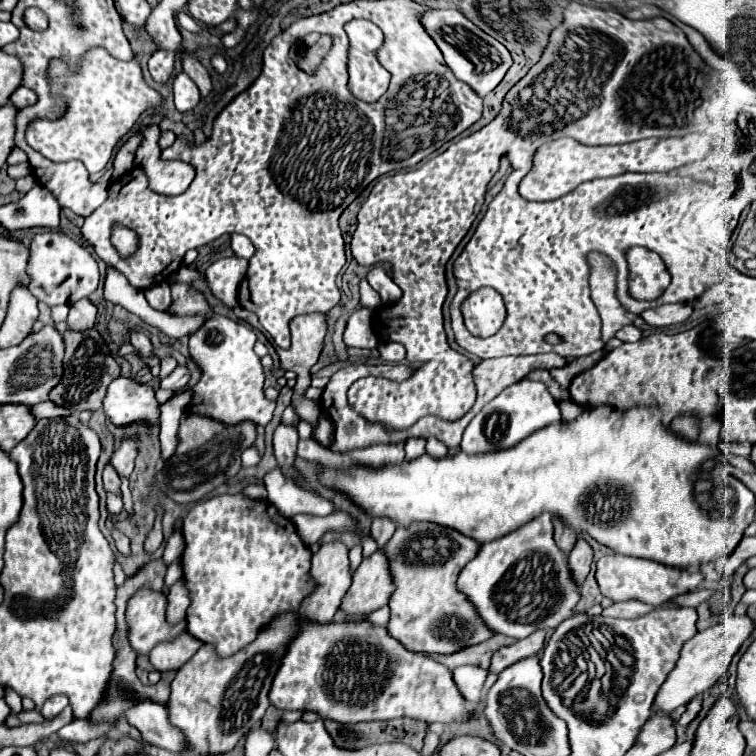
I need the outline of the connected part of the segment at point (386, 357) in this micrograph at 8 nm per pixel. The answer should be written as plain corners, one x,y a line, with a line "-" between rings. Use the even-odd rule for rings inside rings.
399,343
379,345
379,355
387,363
403,363
405,361
405,347

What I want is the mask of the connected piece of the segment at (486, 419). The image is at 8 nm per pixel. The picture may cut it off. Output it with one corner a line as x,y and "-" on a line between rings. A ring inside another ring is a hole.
519,381
511,387
507,387
503,393
499,393
493,401
489,401
467,425
461,441
461,449
465,453
487,453
497,449
509,449
535,433
537,429
559,421
561,411
557,407
557,401
547,393
547,387
539,381

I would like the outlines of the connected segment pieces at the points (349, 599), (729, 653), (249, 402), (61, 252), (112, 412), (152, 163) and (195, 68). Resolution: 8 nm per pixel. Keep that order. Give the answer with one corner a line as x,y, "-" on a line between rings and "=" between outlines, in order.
379,549
371,557
363,559
363,563
355,569
353,583
345,593
339,609
351,621
359,621
371,611
387,605
393,591
395,585
389,575
387,557
=
731,615
723,623
717,623
705,631
699,631
695,637
685,641
679,661
675,663
675,669
667,675
665,683
661,685
661,689
655,697
653,711
663,711
669,715
677,707
689,703
695,695
713,687
717,683
717,679
727,671
733,655
739,651
739,647
743,645
743,641
749,637
751,631
753,631
753,621
749,617
=
173,279
169,281
169,285
173,301
165,313
177,317
191,317
191,315
205,317
203,325
197,331
189,333
189,355
201,367
203,377
193,389
193,399
187,411
213,417
225,425
251,419
257,425
265,427
271,421
275,403
267,401
263,395
263,379
265,379
263,367
259,363
259,357
253,353
253,345
257,341
255,333
249,327
229,317
217,315
211,309
207,297
201,291
193,289
191,285
177,283
=
45,231
37,233
29,245
29,261
27,261
27,275
29,275
29,291
37,297
37,301
53,305
73,305
83,297
89,297
99,283
99,267
93,255
67,237
61,231
=
117,377
103,399
103,409
115,425
129,425
133,421
157,423
159,403
149,385
139,385
131,377
=
145,125
139,129
141,143
135,153
133,165
141,167
149,177
149,189
161,195
179,195
189,189
195,169
181,161
163,161
159,141
159,127
=
185,57
183,71
197,83
197,87
201,91
201,97
207,97
209,91
211,91
211,75
209,75
209,71
199,61
195,61
191,57

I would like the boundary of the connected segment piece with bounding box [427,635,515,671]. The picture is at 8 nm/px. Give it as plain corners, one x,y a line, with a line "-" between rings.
493,635
491,639
479,643
479,645
469,645
469,647
463,647
461,651
457,653
451,653
451,655
427,655
439,663
443,663
445,667
449,667
451,671
461,667
461,665
477,665
481,669
487,669
489,665
489,659
491,655
501,649
503,645
511,645
515,643
515,639
511,637
499,637
499,635

